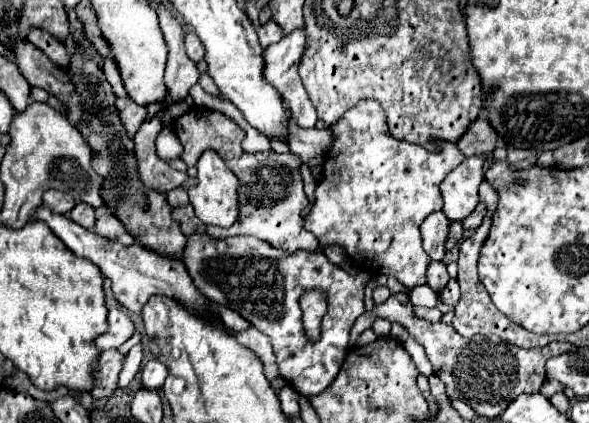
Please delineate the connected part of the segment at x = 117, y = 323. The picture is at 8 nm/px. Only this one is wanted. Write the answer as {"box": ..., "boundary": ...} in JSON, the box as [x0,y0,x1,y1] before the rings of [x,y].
{"box":[93,308,135,352],"boundary":[[[117,308],[109,310],[107,322],[109,322],[107,332],[105,332],[105,334],[99,334],[99,336],[93,340],[93,344],[95,344],[97,348],[101,348],[101,352],[107,350],[107,348],[117,348],[117,346],[121,346],[121,344],[123,344],[125,340],[129,340],[129,338],[133,336],[133,332],[135,332],[135,326],[133,326],[131,318],[129,318],[123,310],[117,310]]]}

